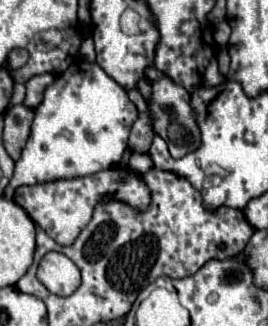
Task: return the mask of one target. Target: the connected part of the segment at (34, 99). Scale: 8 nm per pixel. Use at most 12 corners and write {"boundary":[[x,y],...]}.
{"boundary":[[53,74],[33,76],[27,86],[31,108],[43,100],[45,88],[53,82]]}

